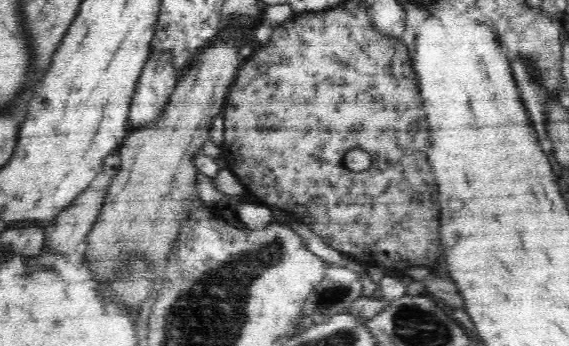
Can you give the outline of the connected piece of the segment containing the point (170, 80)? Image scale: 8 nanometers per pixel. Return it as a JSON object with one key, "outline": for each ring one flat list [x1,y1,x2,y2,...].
{"outline":[[169,51,150,52,128,112,133,130,160,119,178,81,179,74,171,66]]}

